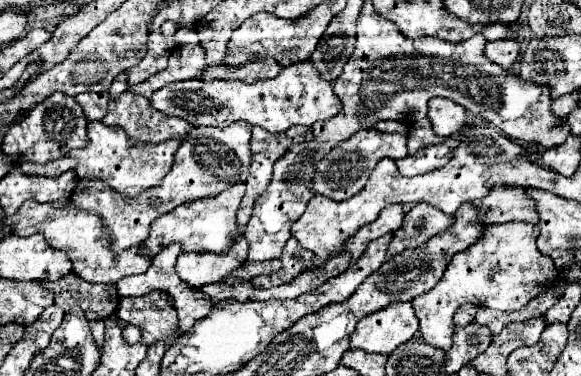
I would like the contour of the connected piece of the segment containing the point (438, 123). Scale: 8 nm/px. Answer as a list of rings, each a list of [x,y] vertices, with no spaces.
[[[431,98],[427,118],[437,136],[451,136],[465,124],[465,108],[449,98]]]

